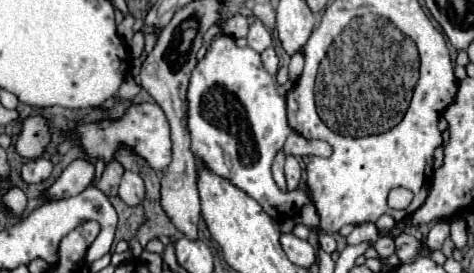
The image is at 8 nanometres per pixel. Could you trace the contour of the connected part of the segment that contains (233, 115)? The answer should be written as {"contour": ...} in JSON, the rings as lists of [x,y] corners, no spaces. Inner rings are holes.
{"contour":[[[218,35],[208,47],[202,61],[198,61],[188,87],[188,129],[192,135],[192,151],[202,159],[202,163],[216,175],[230,179],[236,187],[254,197],[262,209],[272,219],[290,219],[300,213],[300,209],[310,203],[310,193],[296,187],[294,191],[282,191],[272,179],[272,159],[276,151],[282,149],[286,137],[292,133],[286,121],[286,101],[276,91],[276,77],[272,77],[262,61],[260,53],[250,47],[238,47],[230,35]]]}

